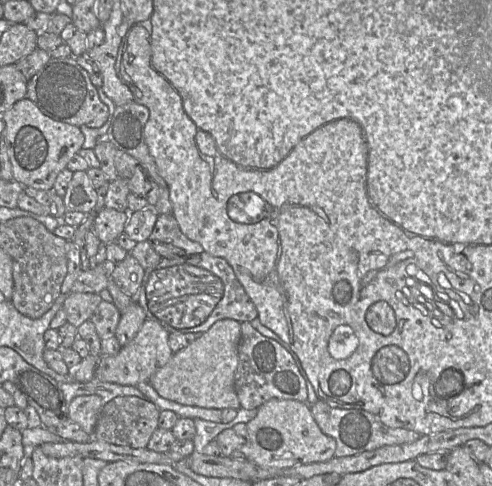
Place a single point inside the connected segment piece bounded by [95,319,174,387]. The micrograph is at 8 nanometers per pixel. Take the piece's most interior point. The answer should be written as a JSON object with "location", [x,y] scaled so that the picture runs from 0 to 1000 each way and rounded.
{"location":[278,743]}

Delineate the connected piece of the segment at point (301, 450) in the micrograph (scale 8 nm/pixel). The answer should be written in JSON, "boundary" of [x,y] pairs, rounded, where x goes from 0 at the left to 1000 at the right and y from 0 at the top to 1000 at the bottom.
{"boundary":[[[549,821],[522,842],[522,854],[500,877],[508,901],[504,947],[533,963],[589,963],[681,940],[681,903],[654,889],[624,829]]]}

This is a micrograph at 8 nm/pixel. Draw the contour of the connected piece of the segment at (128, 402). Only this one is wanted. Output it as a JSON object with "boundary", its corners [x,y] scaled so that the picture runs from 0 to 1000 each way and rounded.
{"boundary":[[[240,815],[217,827],[205,842],[189,901],[240,918],[283,924],[297,922],[321,881],[325,842],[301,821],[276,815]]]}

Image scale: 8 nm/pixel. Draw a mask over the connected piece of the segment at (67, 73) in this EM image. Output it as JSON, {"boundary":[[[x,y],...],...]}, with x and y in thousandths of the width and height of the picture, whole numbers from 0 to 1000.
{"boundary":[[[148,115],[104,119],[55,167],[53,202],[98,241],[152,259],[205,261],[220,247],[220,220],[201,202],[179,148]]]}

